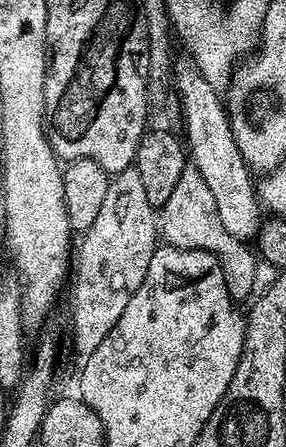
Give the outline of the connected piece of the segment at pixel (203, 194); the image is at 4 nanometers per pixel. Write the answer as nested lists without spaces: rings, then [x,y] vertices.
[[[188,162],[176,184],[175,191],[165,201],[160,210],[160,236],[172,247],[189,250],[206,250],[212,252],[220,260],[224,271],[224,282],[228,292],[236,302],[247,300],[255,293],[254,286],[260,267],[255,251],[245,242],[229,235],[221,223],[220,212],[217,211],[216,200],[209,191],[204,176],[194,163]]]

